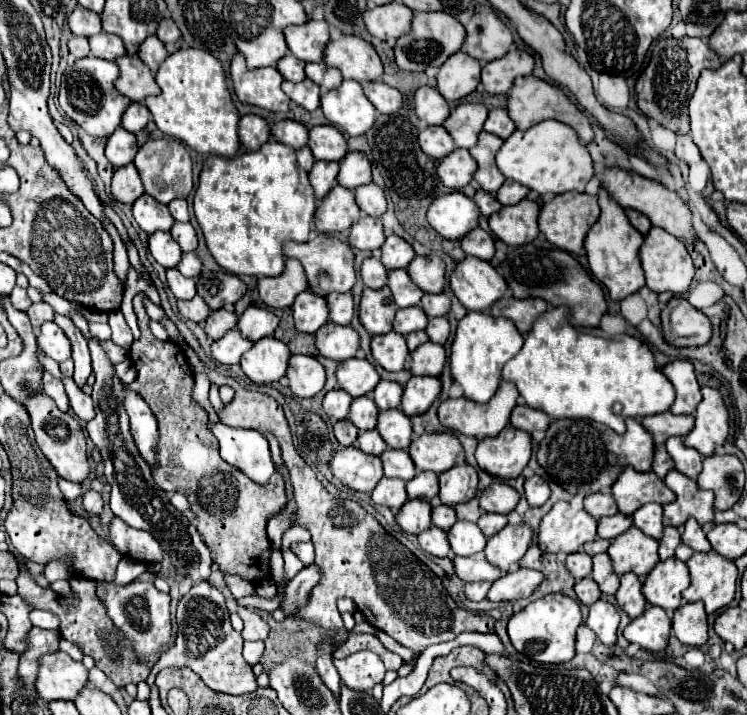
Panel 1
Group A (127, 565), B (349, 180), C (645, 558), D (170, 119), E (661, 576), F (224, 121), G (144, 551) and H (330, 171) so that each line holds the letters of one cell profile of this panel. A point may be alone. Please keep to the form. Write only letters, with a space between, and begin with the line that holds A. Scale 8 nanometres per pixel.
A
B
C
D F
E
G
H

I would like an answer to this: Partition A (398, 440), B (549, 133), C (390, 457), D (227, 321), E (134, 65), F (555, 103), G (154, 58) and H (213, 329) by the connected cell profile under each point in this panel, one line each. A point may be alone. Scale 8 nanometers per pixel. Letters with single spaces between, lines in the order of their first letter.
A
B
C
D H
E
F
G

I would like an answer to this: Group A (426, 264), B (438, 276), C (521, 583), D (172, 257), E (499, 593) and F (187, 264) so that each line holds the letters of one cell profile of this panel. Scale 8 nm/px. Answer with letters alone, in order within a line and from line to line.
A B
C E
D
F

